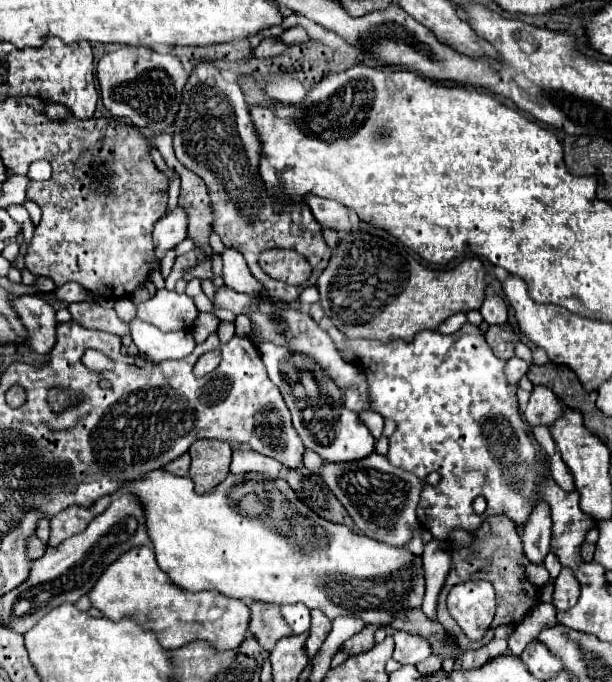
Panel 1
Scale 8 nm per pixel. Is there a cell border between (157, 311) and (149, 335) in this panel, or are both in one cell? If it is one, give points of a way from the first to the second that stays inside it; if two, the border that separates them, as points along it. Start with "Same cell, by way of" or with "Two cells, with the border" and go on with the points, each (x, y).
Two cells, with the border (136, 317), (152, 326), (156, 326), (156, 328), (160, 328), (164, 332), (191, 331)

